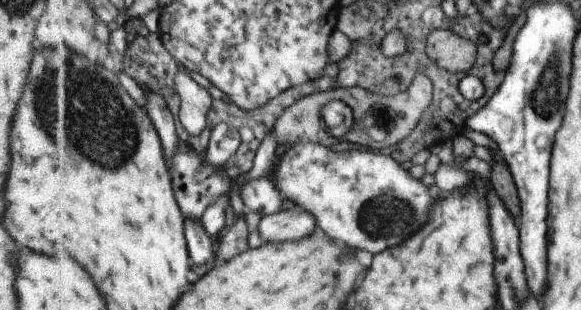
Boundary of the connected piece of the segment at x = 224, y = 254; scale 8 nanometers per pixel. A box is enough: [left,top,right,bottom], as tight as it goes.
[216,214,250,263]

